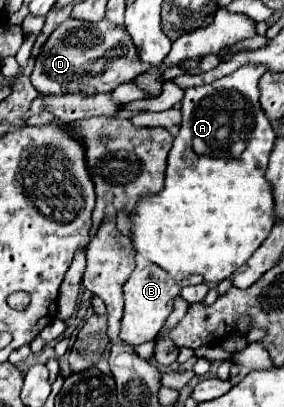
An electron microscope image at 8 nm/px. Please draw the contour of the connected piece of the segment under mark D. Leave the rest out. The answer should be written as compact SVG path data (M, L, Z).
M70 17L52 31L48 41L40 49L40 55L34 61L30 81L42 95L96 95L110 93L112 89L116 89L122 83L128 83L130 79L134 79L134 75L140 75L146 69L148 65L138 63L136 47L124 27L116 27L106 19L90 23Z

